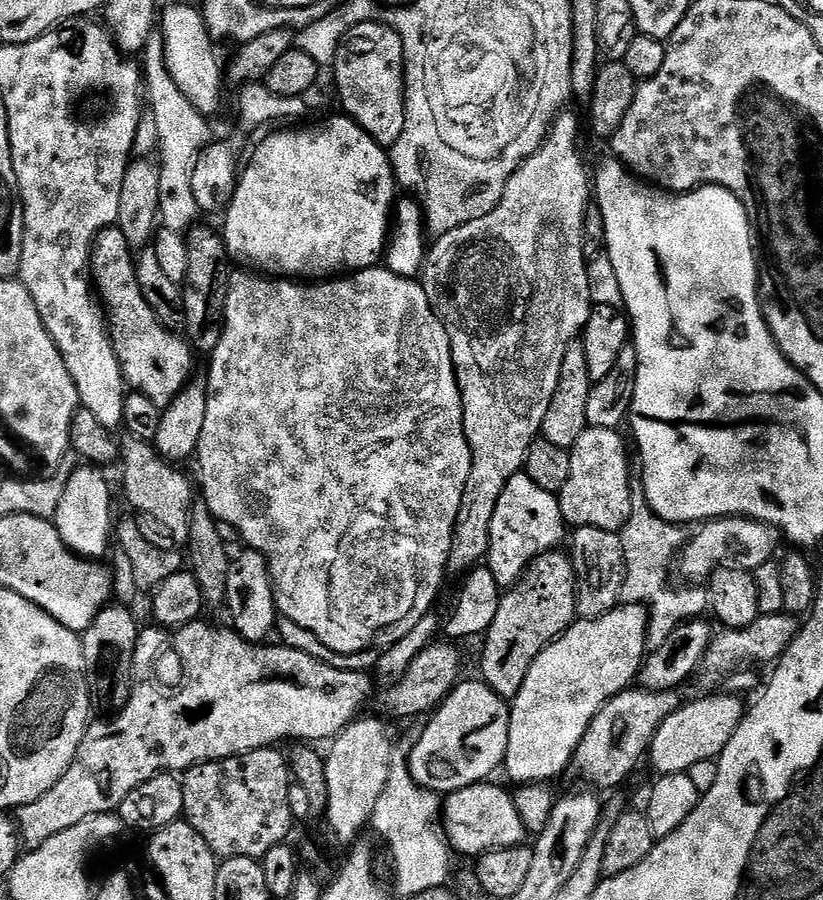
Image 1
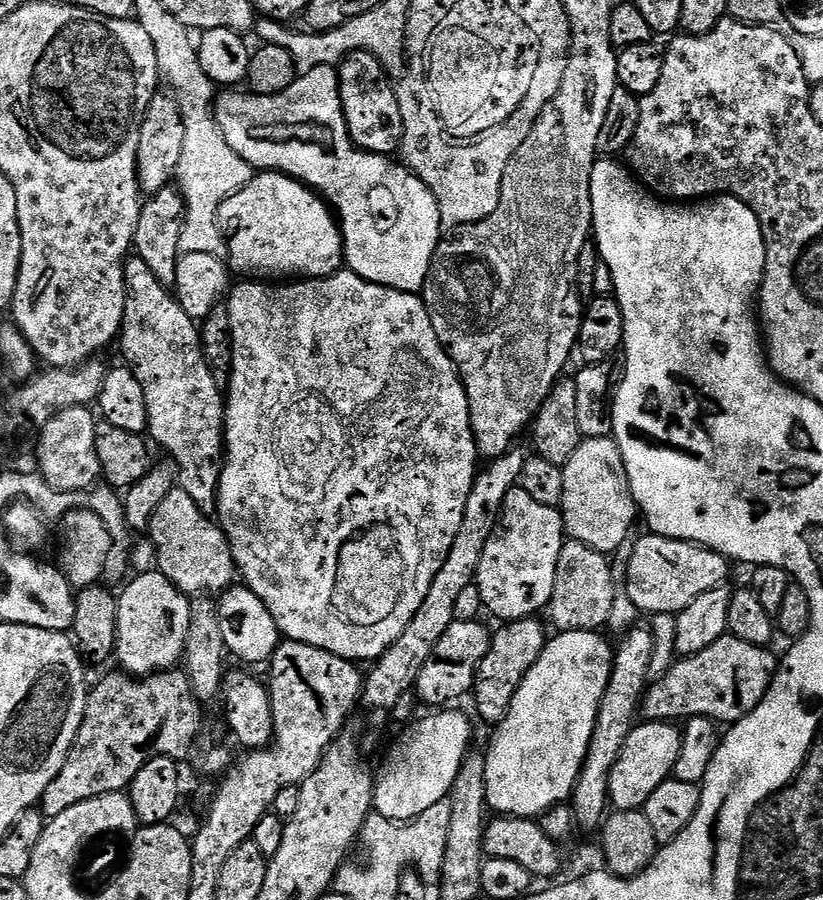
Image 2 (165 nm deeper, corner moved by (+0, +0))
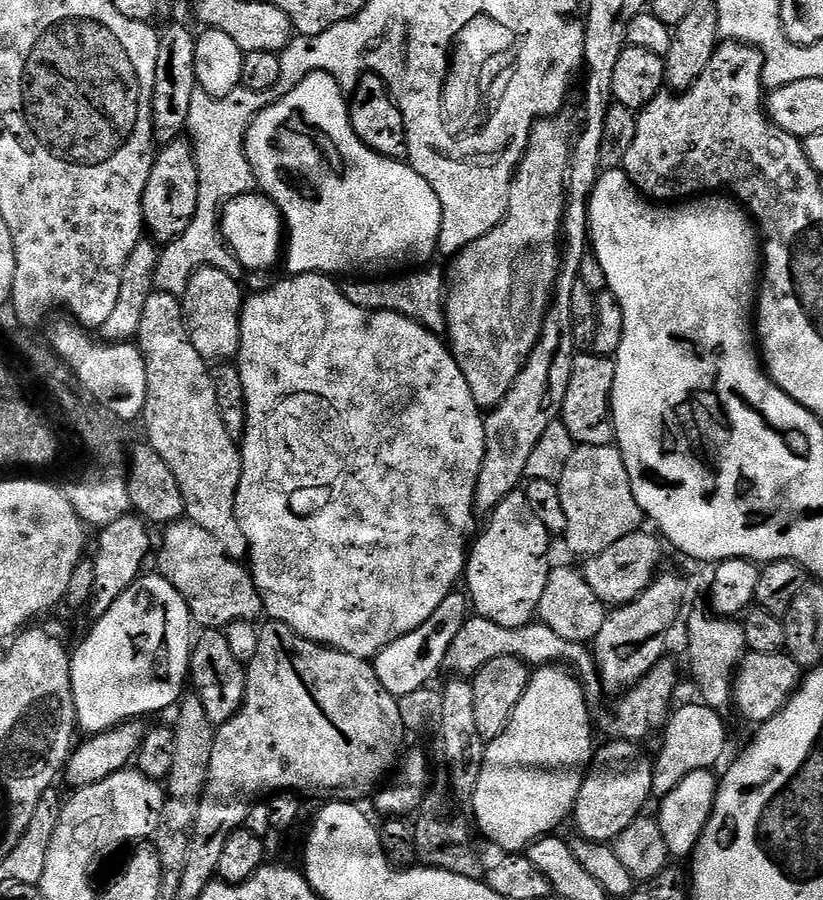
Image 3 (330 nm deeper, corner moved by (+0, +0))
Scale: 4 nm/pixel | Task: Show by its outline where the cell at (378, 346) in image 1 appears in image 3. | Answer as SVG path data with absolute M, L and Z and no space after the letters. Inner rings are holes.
M311 272L301 276L288 276L277 282L273 288L260 292L257 296L249 295L244 301L244 308L240 312L240 354L238 367L242 378L242 390L246 390L246 430L240 444L240 457L242 458L242 478L238 482L238 498L236 499L236 513L238 514L238 526L242 526L242 534L246 534L248 543L248 560L250 571L254 578L254 586L262 598L264 607L263 615L268 620L277 620L286 626L290 626L298 634L302 634L307 640L328 647L342 649L344 653L354 654L356 657L373 659L390 642L398 637L404 637L412 629L422 625L431 614L434 614L438 606L445 601L451 592L461 583L466 572L466 561L470 551L470 537L473 535L472 523L478 519L474 494L478 482L478 470L482 466L482 458L486 450L486 434L484 433L485 413L474 402L474 394L470 394L470 386L466 386L466 378L458 366L458 362L452 357L451 347L437 333L423 328L416 320L406 318L397 312L369 312L367 308L354 306L350 298L346 298L343 287L333 277L327 274Z

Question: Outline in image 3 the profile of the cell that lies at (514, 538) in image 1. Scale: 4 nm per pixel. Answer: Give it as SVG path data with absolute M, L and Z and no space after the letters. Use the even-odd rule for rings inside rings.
M523 491L511 492L498 507L487 517L488 525L480 537L475 537L466 561L466 595L474 609L475 615L486 618L490 622L498 622L498 626L521 628L523 624L533 623L542 598L542 590L546 590L550 563L548 564L548 527L530 510L530 502L526 502Z

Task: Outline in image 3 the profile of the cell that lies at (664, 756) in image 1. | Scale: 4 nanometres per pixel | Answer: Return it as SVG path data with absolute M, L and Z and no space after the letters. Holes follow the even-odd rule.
M609 739L595 749L591 764L588 765L582 790L578 790L578 798L574 809L574 821L576 820L575 831L588 840L596 840L600 844L606 844L618 838L630 822L637 820L645 811L644 803L652 796L652 760L644 757L639 752L637 745L631 740Z

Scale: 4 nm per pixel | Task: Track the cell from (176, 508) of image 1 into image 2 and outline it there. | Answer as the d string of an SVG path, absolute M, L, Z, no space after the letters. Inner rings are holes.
M179 486L166 494L166 499L154 512L150 539L156 547L157 569L177 590L189 598L225 592L227 588L233 587L238 576L230 542L223 527L212 519L209 513L198 510L190 494L186 494L186 490Z

